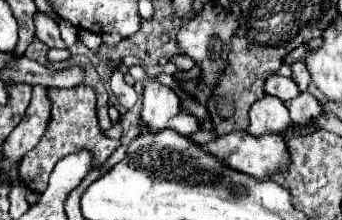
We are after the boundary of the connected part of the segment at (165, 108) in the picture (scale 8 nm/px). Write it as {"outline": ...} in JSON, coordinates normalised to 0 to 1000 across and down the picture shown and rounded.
{"outline":[[[383,300],[377,336],[421,391],[421,459],[409,523],[427,577],[480,586],[491,550],[526,505],[526,441],[485,386],[468,386],[462,368],[427,368],[421,318],[406,300]]]}

